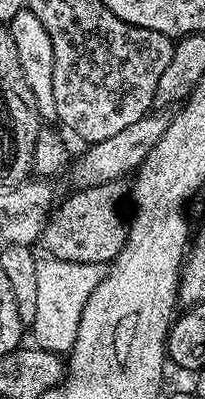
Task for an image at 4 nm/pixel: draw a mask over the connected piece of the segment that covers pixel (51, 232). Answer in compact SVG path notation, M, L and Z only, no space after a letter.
M113 180L100 186L71 191L66 201L57 205L56 211L46 221L40 237L41 247L46 247L51 257L70 263L100 263L109 265L124 250L127 217L122 217L122 203L127 203L128 188L122 180Z

